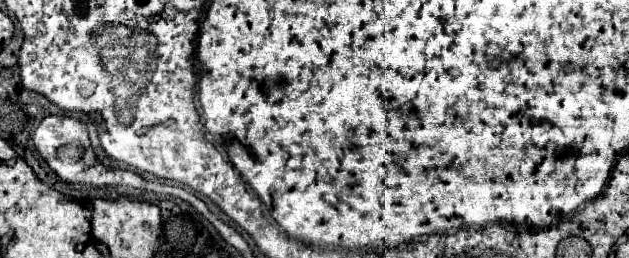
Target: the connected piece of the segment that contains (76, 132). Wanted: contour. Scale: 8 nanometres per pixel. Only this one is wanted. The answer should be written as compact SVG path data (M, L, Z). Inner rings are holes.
M48 115L42 119L42 123L38 125L36 133L34 133L34 145L38 149L38 153L46 159L46 163L60 175L62 181L68 181L68 183L84 183L84 185L130 185L130 187L138 187L138 189L148 189L148 191L156 191L156 193L168 193L172 197L178 197L178 199L184 199L188 201L192 207L196 207L216 229L218 233L228 241L230 239L230 233L232 233L232 227L228 227L222 219L218 219L210 209L208 205L198 199L190 189L186 187L180 187L180 185L168 185L168 183L152 183L152 181L146 181L142 175L134 173L134 171L128 171L128 169L110 169L110 167L104 167L102 163L98 163L96 159L96 153L92 151L92 145L90 145L90 137L88 137L88 129L86 125L80 121L80 119L74 119L74 117L68 117L68 115Z

